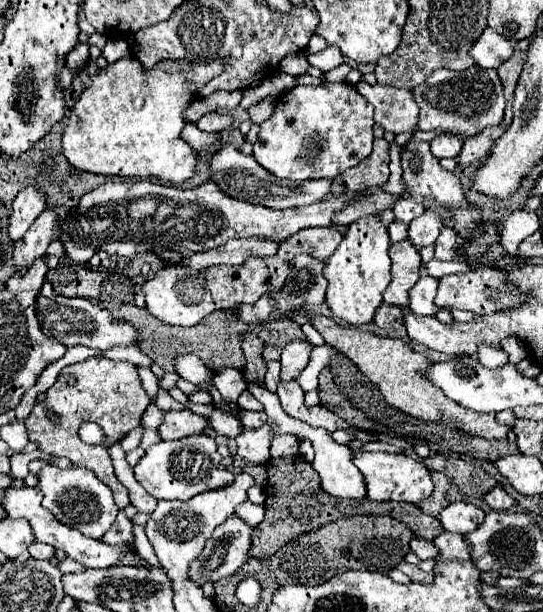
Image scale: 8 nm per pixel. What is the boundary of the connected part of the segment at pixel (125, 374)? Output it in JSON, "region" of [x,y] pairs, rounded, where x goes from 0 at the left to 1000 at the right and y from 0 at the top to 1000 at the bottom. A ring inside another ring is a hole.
{"region":[[[179,583],[179,587],[160,587],[153,593],[134,593],[120,600],[109,609],[98,632],[90,632],[83,655],[64,658],[61,672],[46,685],[46,698],[53,708],[53,721],[68,724],[79,740],[120,747],[142,763],[168,766],[208,802],[212,825],[219,832],[230,832],[238,825],[238,809],[234,809],[234,799],[215,786],[208,773],[201,730],[223,721],[241,701],[256,694],[256,685],[274,658],[278,652],[267,642],[245,593]],[[94,675],[109,681],[105,691],[90,688]],[[153,688],[179,691],[193,708],[193,724],[157,727],[142,711],[142,701]]]}

